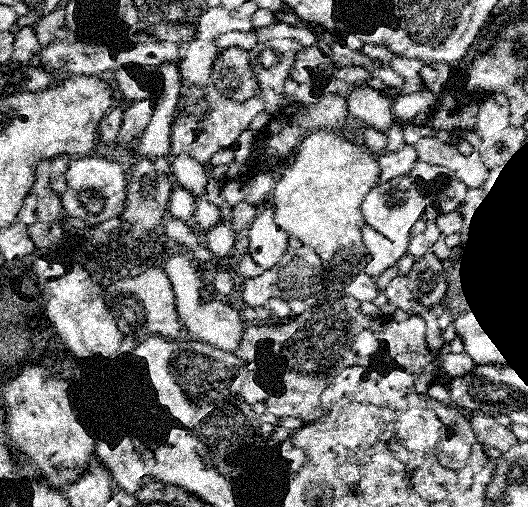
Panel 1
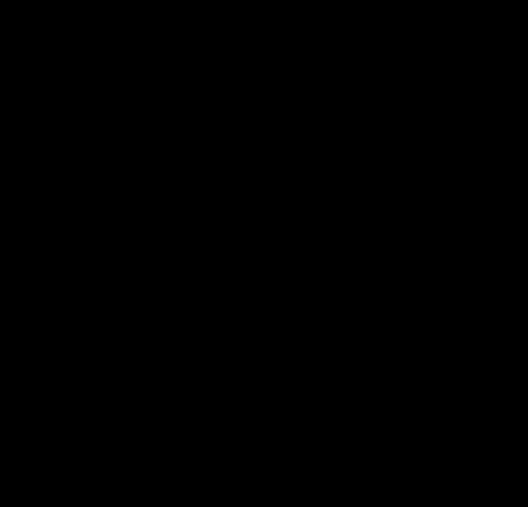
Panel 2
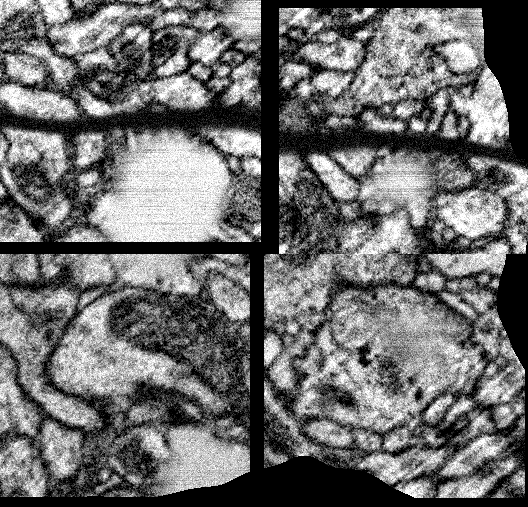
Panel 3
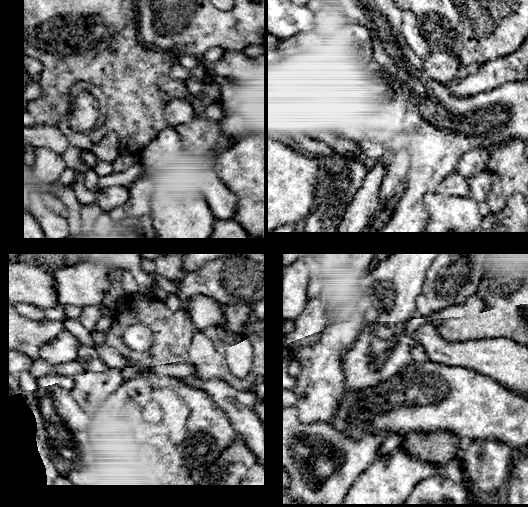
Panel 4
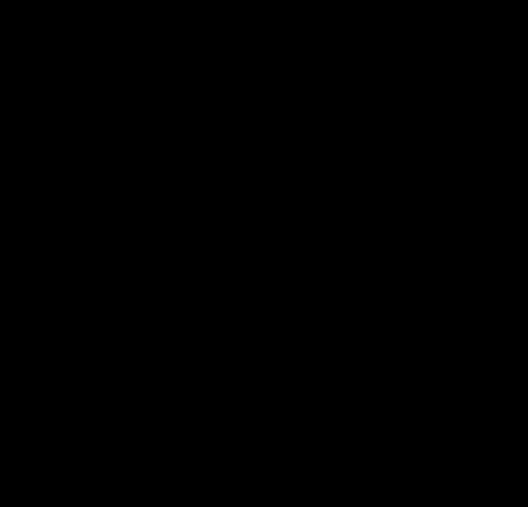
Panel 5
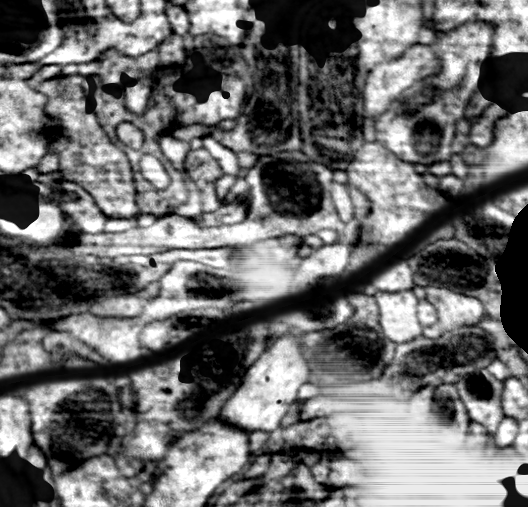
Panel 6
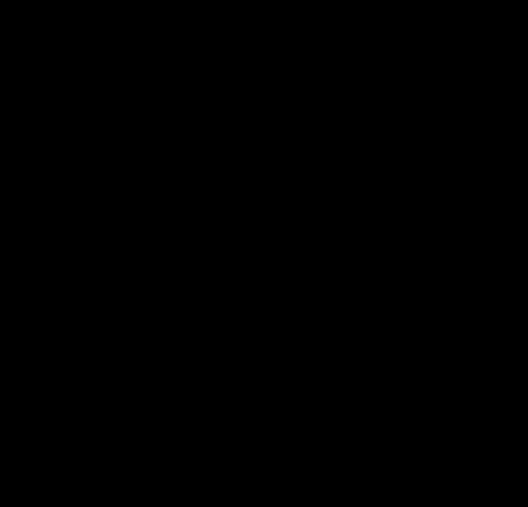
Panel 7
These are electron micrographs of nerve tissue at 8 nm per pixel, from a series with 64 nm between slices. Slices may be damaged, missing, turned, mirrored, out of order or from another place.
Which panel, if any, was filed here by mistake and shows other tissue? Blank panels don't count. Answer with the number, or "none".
6

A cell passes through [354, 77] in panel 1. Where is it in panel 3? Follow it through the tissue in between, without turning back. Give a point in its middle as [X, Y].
[251, 47]

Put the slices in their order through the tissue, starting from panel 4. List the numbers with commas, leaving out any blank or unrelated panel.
4, 3, 1

